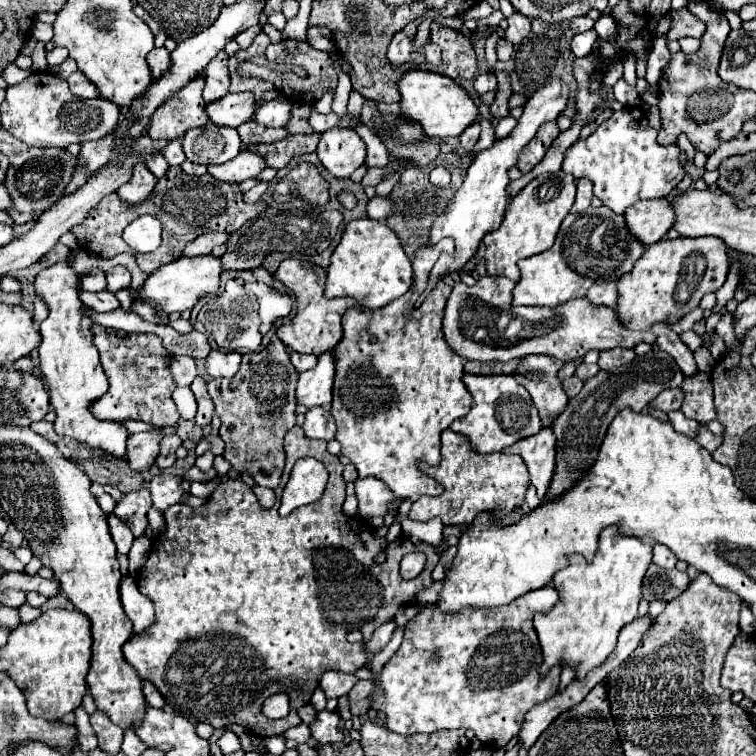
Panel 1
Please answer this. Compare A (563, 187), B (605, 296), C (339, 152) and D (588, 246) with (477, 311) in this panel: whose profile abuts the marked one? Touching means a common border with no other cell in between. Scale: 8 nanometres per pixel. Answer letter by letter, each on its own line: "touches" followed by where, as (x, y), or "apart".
A: touches (503, 276)
B: touches (599, 304)
C: apart
D: touches (568, 301)

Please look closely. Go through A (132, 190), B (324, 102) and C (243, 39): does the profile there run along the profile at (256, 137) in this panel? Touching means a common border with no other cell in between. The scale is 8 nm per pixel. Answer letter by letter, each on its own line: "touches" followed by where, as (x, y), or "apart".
A: apart
B: apart
C: apart

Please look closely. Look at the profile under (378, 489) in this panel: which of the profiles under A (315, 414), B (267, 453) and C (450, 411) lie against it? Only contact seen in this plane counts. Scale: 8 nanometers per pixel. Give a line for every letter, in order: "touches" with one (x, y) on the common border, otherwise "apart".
A: apart
B: apart
C: touches (380, 480)

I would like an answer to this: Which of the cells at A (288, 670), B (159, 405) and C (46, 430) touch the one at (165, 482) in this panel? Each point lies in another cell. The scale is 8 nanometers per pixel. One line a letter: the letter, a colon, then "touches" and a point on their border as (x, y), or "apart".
A: touches (172, 504)
B: apart
C: apart

